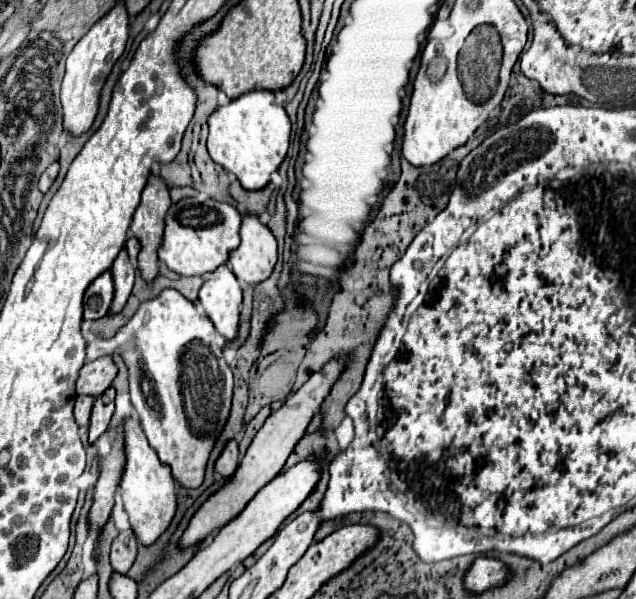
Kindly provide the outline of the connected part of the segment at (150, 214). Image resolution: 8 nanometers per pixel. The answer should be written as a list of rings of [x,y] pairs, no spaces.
[[[150,175],[142,191],[142,201],[134,211],[130,231],[140,239],[142,251],[138,255],[138,269],[146,281],[158,275],[156,247],[162,241],[162,217],[170,207],[170,193],[160,175]]]

